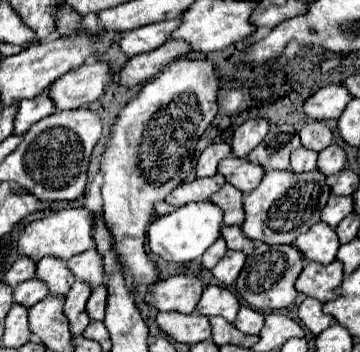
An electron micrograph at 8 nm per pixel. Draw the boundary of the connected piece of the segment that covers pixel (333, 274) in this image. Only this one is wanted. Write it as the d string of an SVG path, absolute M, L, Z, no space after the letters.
M336 259L330 265L308 263L296 281L296 289L322 303L336 299L340 283L344 281L344 267Z

